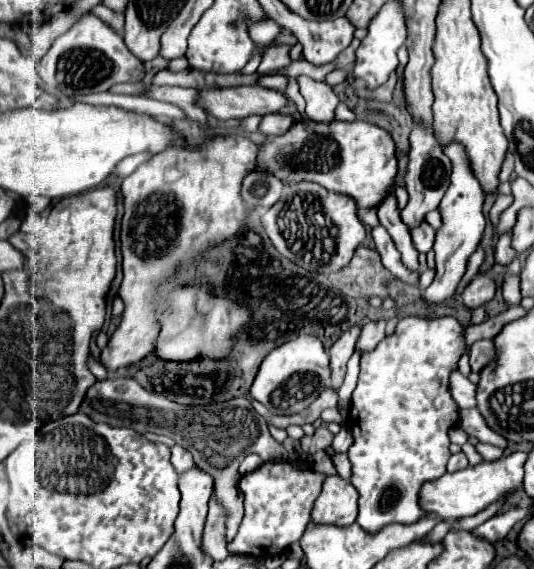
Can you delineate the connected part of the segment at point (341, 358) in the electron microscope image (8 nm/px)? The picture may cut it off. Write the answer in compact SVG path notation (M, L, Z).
M352 326L350 330L346 330L330 348L330 370L332 370L332 388L340 388L344 376L346 376L346 364L350 360L350 356L356 350L356 342L360 336L362 328L360 326Z

